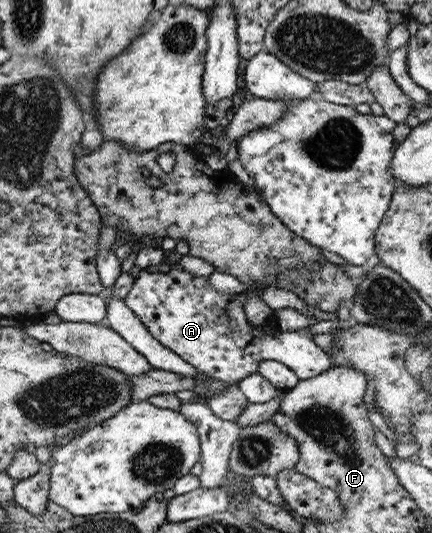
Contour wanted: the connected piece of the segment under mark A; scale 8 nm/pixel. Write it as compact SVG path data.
M179 263L171 266L168 273L148 273L144 270L135 278L132 289L123 299L126 305L140 318L148 331L164 347L178 354L199 372L225 383L236 383L254 373L258 373L260 361L278 361L287 365L299 380L322 375L332 368L330 356L314 342L314 333L309 327L296 330L282 330L273 321L255 327L248 322L244 306L236 300L236 295L217 291L208 277L192 275Z

